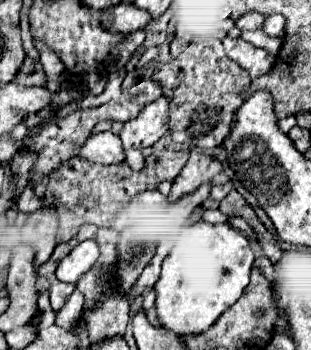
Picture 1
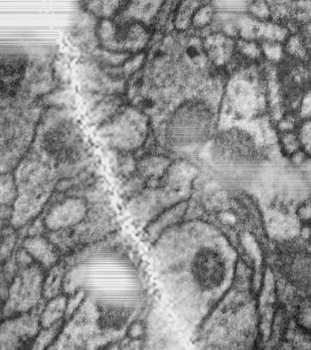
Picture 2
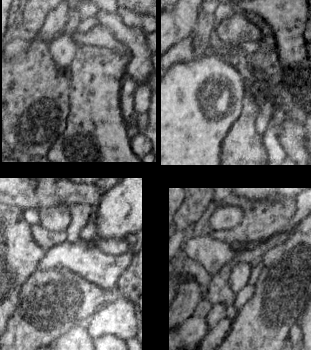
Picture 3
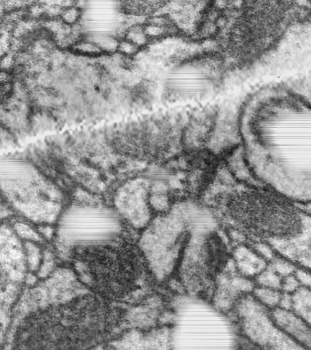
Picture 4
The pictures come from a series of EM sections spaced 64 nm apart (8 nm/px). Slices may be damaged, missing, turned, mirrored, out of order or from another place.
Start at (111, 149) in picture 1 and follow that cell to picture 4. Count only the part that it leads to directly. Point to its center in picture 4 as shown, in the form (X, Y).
(160, 198)

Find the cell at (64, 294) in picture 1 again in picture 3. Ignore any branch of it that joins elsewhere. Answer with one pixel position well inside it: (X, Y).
(219, 312)

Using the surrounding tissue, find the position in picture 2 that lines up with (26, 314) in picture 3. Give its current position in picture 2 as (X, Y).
(45, 149)

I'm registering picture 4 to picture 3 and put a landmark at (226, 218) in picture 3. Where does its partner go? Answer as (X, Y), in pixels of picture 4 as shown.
(192, 273)

